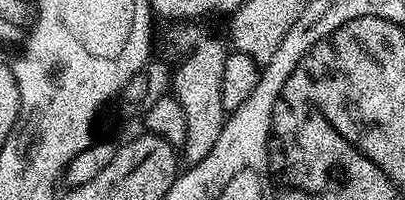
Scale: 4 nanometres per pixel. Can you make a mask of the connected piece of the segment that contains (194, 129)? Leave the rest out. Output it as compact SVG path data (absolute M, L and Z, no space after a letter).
M185 25L177 34L174 35L173 41L181 49L189 49L189 54L178 63L177 69L171 73L171 93L177 98L179 107L183 107L183 115L187 115L187 139L183 146L183 157L189 160L190 166L198 165L203 158L211 151L211 147L215 147L215 139L219 139L219 135L225 126L226 112L223 107L223 63L225 62L225 54L227 45L224 40L220 41L213 33L208 33L205 29L200 29L197 25Z

